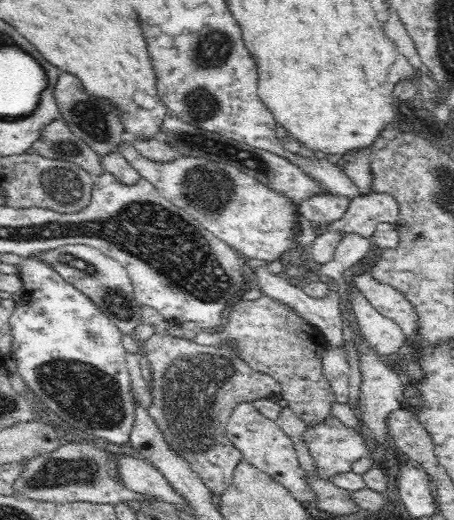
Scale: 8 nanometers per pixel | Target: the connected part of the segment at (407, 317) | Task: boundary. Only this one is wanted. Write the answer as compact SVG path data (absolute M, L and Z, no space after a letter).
M368 272L351 277L370 304L386 318L393 320L410 342L417 337L417 314L412 303L397 289L372 278Z

